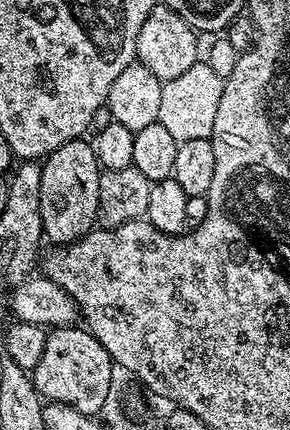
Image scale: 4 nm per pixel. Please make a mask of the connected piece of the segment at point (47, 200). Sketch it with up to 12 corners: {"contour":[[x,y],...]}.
{"contour":[[71,140],[42,170],[45,237],[73,244],[98,224],[95,147]]}

